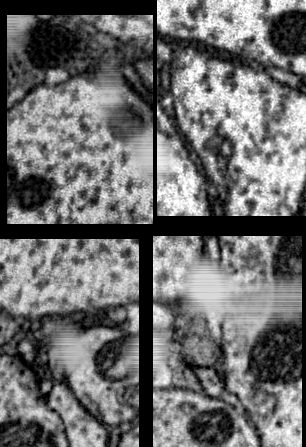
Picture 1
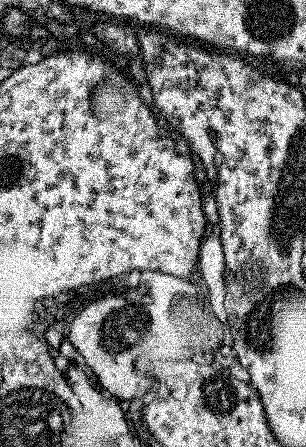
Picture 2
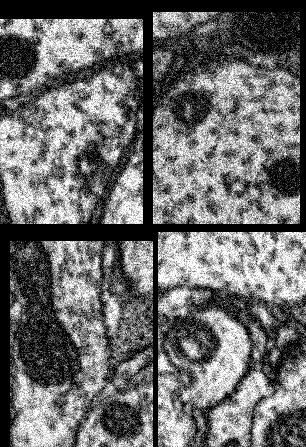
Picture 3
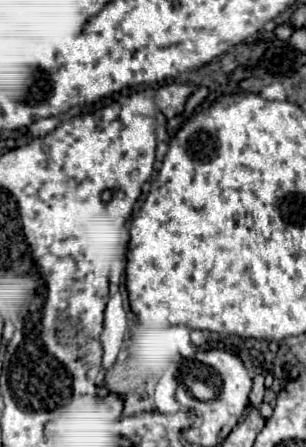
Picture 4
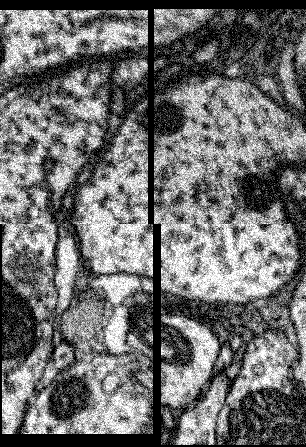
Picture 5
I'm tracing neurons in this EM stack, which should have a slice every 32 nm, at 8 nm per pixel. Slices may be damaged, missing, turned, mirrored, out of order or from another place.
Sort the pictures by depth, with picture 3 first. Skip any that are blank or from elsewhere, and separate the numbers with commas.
3, 1, 4, 5, 2

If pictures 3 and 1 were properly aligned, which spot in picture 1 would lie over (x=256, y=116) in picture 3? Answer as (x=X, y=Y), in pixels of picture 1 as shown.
(x=61, y=132)

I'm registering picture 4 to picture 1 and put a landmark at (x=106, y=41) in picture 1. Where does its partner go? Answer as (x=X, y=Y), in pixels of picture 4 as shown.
(x=216, y=64)

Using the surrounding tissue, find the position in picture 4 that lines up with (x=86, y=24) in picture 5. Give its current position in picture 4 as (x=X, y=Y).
(x=132, y=52)

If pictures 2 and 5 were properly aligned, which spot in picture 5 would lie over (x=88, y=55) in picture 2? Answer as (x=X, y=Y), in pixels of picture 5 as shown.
(x=178, y=82)

